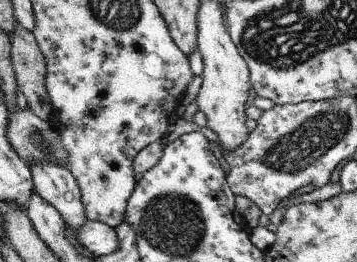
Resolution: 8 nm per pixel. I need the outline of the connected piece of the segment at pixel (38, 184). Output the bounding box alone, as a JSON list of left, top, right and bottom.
[30,161,87,233]

